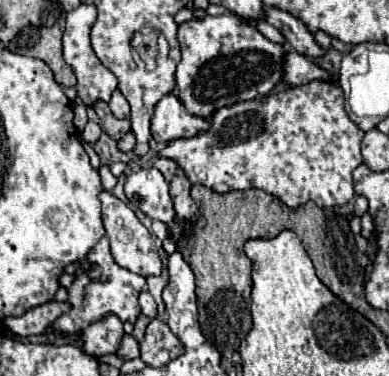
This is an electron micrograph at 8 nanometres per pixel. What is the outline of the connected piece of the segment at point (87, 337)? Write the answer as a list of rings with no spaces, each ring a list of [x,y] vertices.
[[[108,313],[104,319],[90,323],[86,329],[82,329],[78,333],[78,337],[82,339],[82,351],[90,357],[104,357],[110,353],[116,353],[122,341],[124,329],[122,329],[122,321]]]

